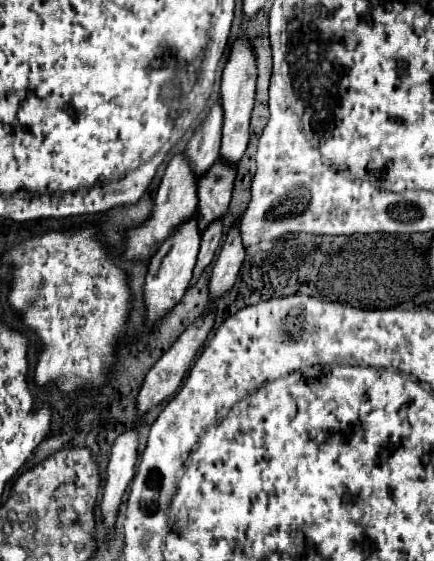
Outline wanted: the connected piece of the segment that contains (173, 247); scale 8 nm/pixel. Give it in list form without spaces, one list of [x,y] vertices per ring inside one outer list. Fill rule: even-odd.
[[[194,215],[186,223],[180,223],[178,227],[174,227],[174,233],[170,233],[170,237],[166,241],[162,241],[162,245],[154,253],[154,257],[148,265],[146,287],[144,287],[144,299],[146,299],[146,309],[148,309],[146,319],[150,323],[156,323],[176,303],[182,301],[186,289],[190,287],[190,279],[194,273],[194,263],[196,263],[196,257],[200,251],[200,243],[202,243],[202,233],[198,227],[198,217]]]

